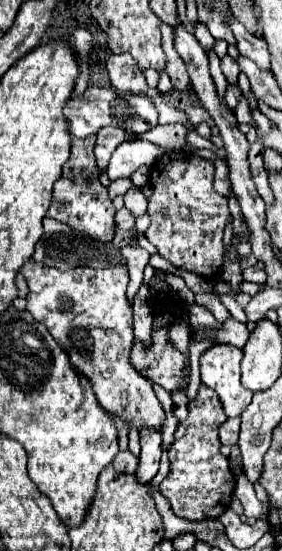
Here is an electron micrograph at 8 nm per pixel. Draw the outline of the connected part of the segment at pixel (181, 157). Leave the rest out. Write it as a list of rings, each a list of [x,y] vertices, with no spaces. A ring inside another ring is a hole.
[[[181,151],[166,153],[150,171],[152,197],[148,213],[152,223],[146,231],[146,239],[174,267],[202,277],[216,277],[222,267],[222,233],[230,217],[228,199],[218,195],[212,187],[214,173],[213,161]]]

